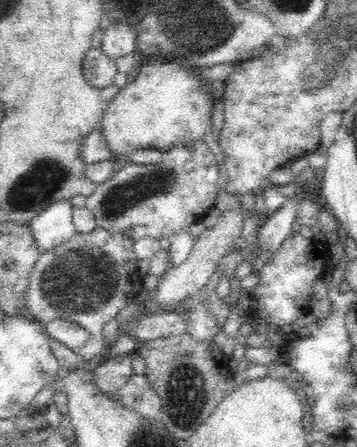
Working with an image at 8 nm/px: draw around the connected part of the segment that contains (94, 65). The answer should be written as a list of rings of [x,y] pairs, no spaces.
[[[90,48],[84,58],[84,76],[92,88],[104,90],[114,84],[116,78],[116,60],[108,58],[100,48]]]

